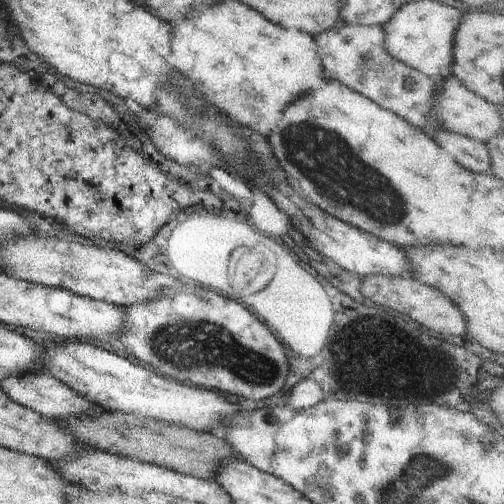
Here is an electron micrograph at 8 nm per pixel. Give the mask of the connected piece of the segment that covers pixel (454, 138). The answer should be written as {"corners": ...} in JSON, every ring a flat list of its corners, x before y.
{"corners":[[436,131,433,139,443,148,450,156,453,156,459,166,475,173,488,173,491,169,491,158,485,143,468,138,467,136,447,131]]}

